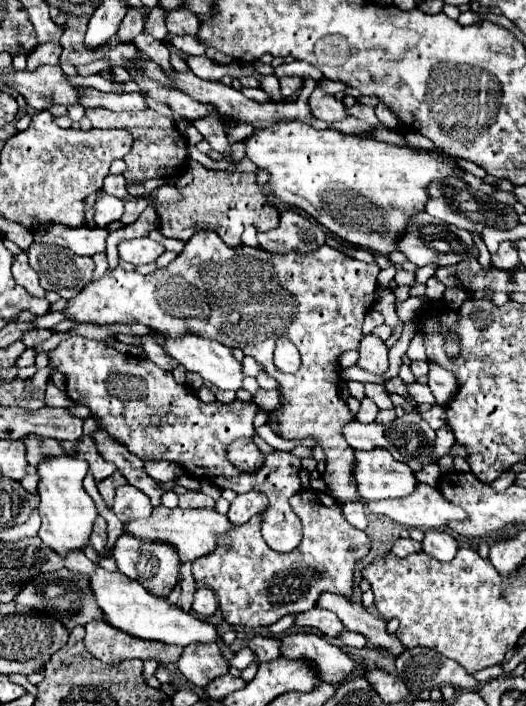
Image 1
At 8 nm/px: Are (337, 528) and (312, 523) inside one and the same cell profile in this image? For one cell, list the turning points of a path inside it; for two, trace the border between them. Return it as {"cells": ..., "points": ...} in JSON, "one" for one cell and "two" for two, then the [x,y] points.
{"cells":"one","points":[[323,533]]}

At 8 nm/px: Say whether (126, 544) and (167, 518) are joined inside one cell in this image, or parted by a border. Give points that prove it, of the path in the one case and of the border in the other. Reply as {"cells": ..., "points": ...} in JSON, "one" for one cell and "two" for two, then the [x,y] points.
{"cells":"two","points":[[126,531],[141,539],[162,541],[163,543],[173,545],[177,549],[182,564]]}

